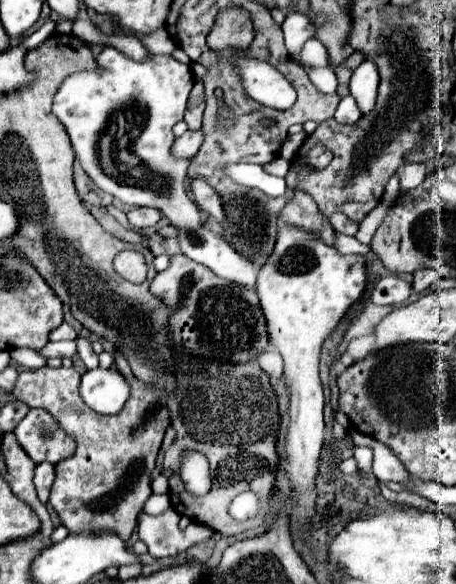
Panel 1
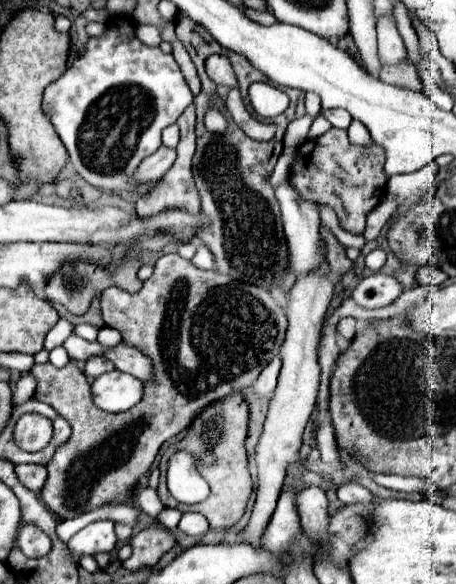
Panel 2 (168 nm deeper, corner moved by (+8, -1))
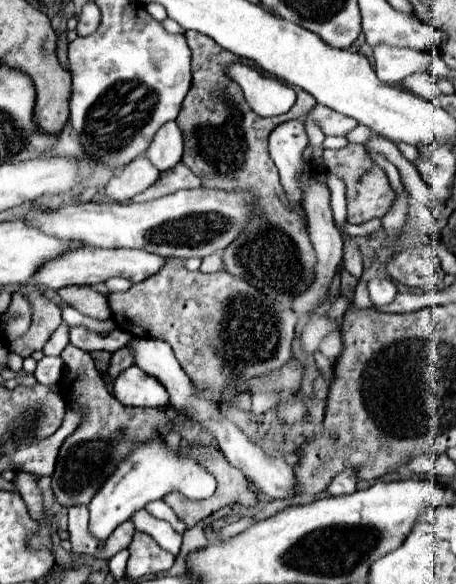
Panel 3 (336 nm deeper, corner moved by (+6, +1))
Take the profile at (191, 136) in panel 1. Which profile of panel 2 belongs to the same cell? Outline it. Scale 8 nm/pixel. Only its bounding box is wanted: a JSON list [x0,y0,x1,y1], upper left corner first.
[135,146,177,182]

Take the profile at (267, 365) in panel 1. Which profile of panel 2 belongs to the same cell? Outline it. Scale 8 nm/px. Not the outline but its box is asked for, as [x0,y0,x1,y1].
[253,356,281,398]

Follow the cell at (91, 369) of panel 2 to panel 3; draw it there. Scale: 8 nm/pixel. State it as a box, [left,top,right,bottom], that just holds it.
[107,348,135,378]

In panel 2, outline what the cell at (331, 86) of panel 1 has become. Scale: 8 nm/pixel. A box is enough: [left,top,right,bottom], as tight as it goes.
[305,92,321,116]

